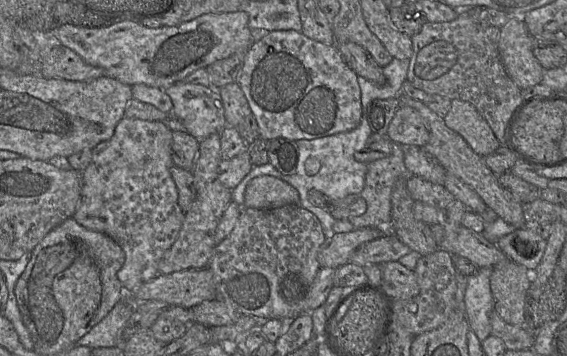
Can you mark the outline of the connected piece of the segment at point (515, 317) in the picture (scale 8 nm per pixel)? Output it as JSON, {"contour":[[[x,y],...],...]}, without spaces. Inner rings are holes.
{"contour":[[[508,258],[493,267],[493,308],[506,323],[526,328],[525,306],[531,283],[532,273]]]}

